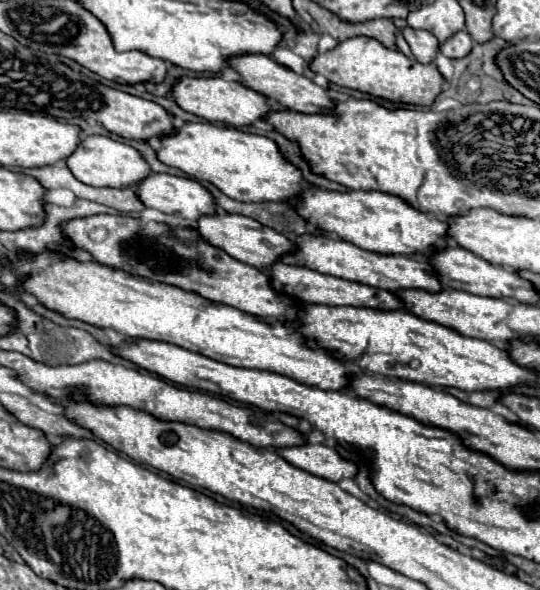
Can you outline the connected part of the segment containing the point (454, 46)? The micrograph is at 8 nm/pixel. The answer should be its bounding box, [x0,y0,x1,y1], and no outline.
[441,31,473,59]

